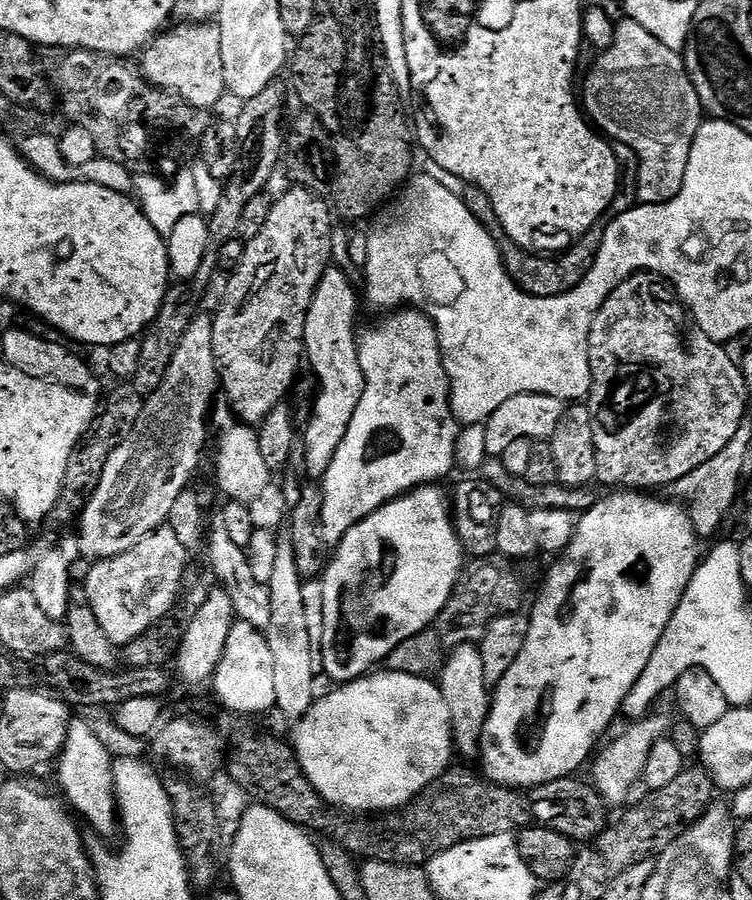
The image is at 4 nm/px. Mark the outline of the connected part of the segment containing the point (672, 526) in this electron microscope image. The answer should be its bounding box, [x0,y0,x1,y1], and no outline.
[478,490,702,788]

